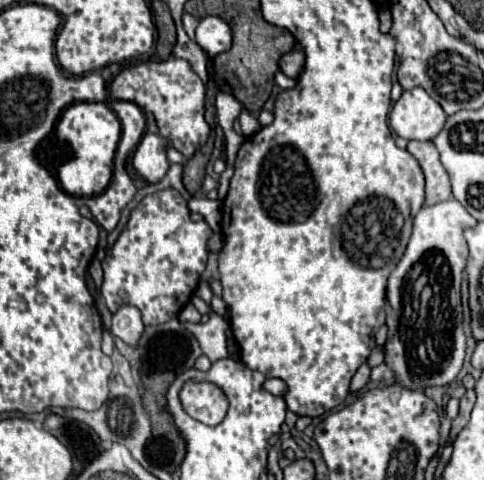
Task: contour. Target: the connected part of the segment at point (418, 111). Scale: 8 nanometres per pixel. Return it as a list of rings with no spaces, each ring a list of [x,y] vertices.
[[[422,88],[404,90],[390,112],[390,126],[406,140],[432,140],[444,122],[446,112]]]

